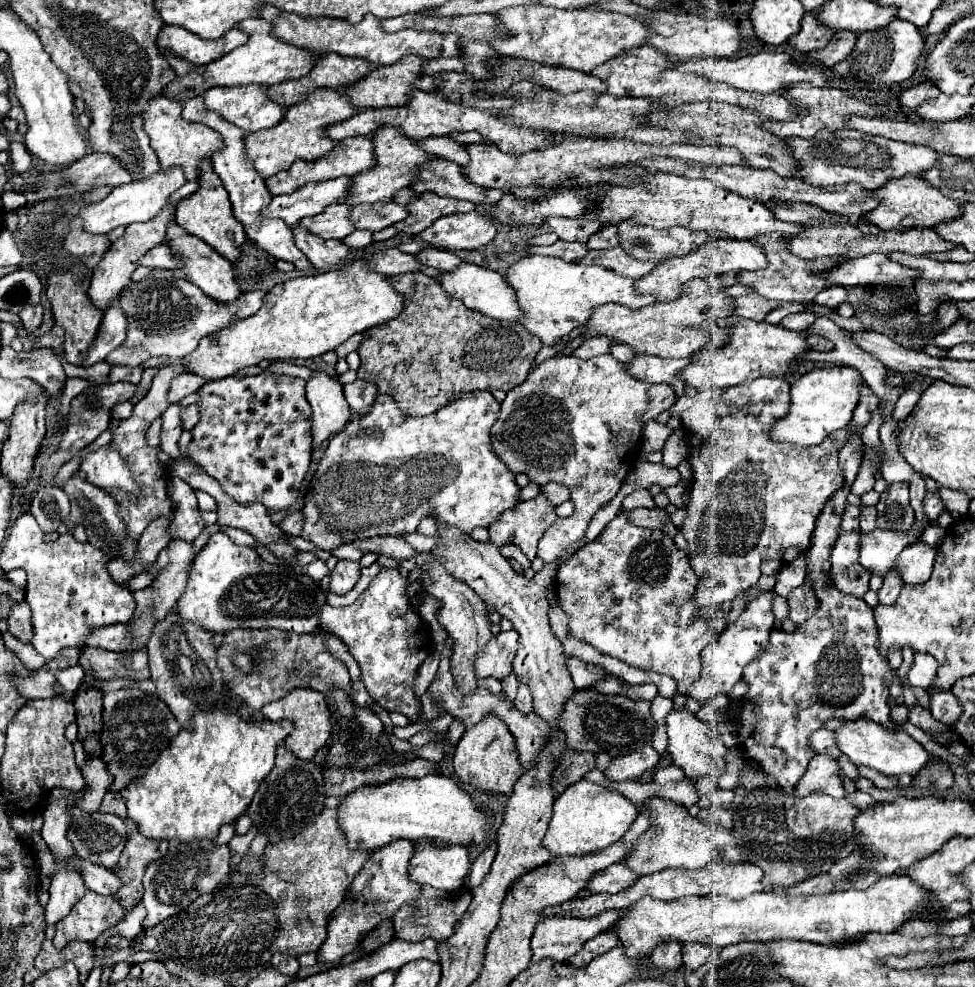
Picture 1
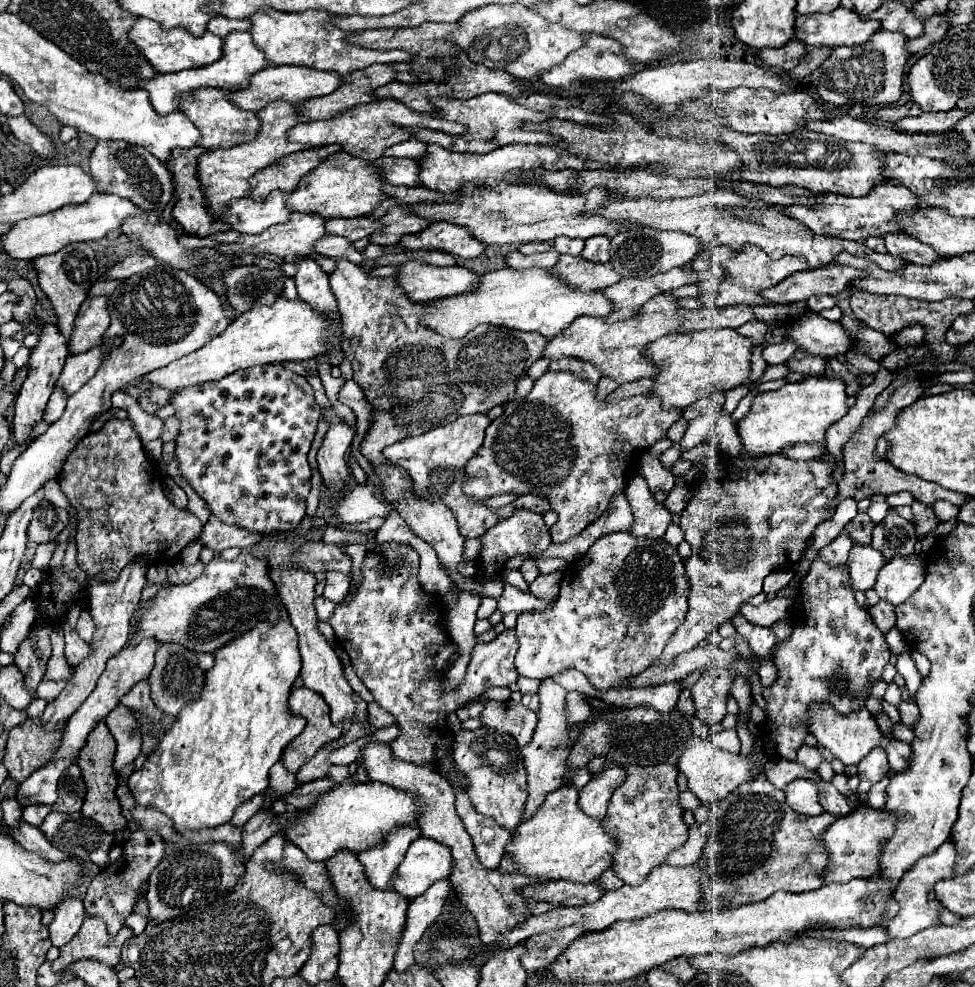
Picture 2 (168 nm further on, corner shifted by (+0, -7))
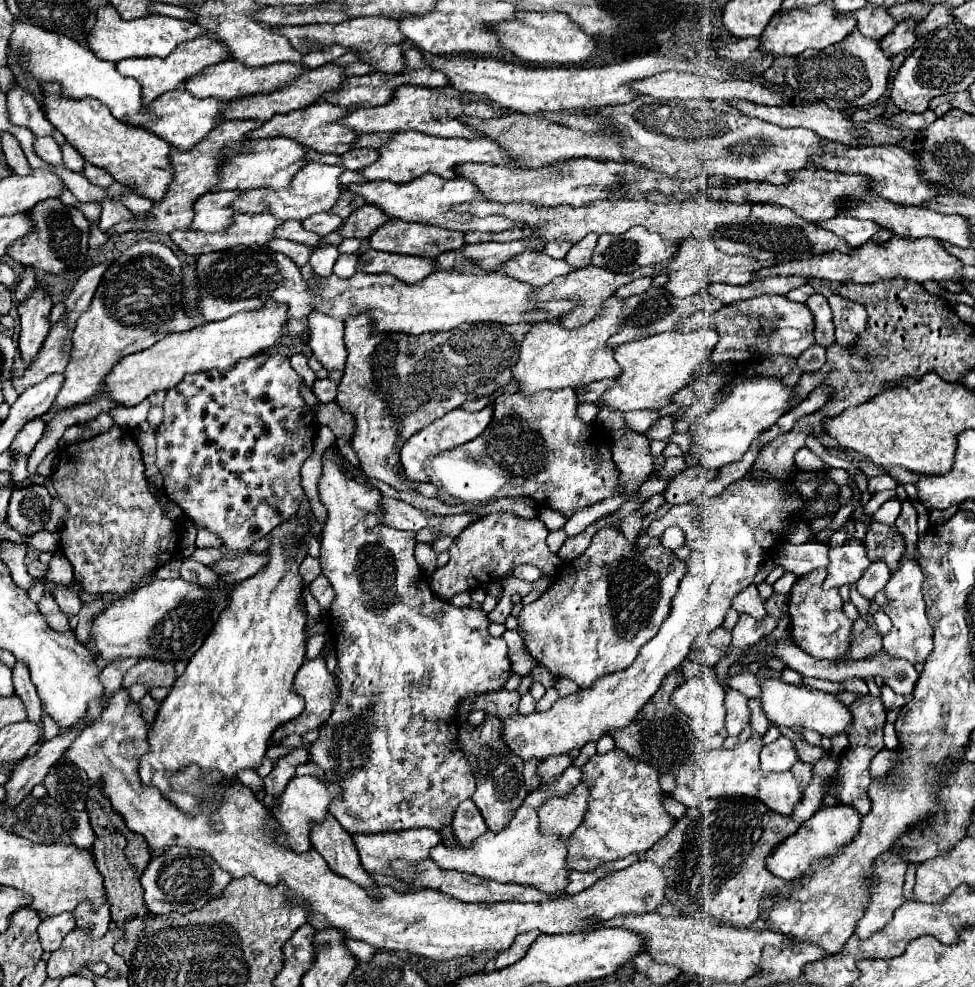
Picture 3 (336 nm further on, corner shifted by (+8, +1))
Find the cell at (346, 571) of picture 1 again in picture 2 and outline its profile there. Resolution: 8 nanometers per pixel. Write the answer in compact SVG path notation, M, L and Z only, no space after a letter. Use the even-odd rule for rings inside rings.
M328 572L326 574L326 588L324 588L324 598L332 602L342 602L346 592L350 590L350 574L342 572Z

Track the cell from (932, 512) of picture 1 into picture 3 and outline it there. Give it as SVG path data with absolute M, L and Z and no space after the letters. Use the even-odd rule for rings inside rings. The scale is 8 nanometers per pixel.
M906 500L902 504L902 512L896 520L896 528L898 532L904 536L904 554L912 560L918 562L918 548L916 548L916 542L918 542L918 526L916 526L916 510L912 506L910 500Z

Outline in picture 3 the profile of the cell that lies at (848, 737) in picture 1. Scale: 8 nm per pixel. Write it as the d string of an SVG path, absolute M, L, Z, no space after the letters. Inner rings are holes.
M758 678L758 686L760 686L760 702L762 702L762 710L768 716L770 722L778 724L778 726L804 726L804 728L812 728L816 732L820 732L822 736L832 738L838 732L844 732L846 726L850 724L850 712L846 706L842 706L834 694L822 692L822 690L814 690L808 688L804 684L786 684L782 680L776 678Z

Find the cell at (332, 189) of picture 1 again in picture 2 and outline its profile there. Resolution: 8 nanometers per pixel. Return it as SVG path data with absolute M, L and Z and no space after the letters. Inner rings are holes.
M274 190L266 202L256 202L250 196L242 200L234 200L234 204L228 206L228 210L222 216L228 224L232 224L232 230L238 230L242 234L258 234L274 224L284 224L290 220L292 208L286 202L288 192Z

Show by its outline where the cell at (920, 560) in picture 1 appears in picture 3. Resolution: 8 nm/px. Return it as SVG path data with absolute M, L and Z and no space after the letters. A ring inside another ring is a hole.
M874 562L874 564L868 566L868 570L862 574L862 578L856 582L856 590L858 590L864 598L872 600L874 594L880 592L880 590L886 586L888 578L890 578L890 570L886 568L886 564Z

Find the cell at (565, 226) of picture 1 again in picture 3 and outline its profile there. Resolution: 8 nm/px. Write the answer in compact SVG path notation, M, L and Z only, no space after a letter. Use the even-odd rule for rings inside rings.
M556 240L556 242L548 242L546 246L544 246L544 252L548 254L548 256L552 256L552 258L564 258L566 254L568 254L568 248L570 248L572 244L570 242L566 242L566 240Z

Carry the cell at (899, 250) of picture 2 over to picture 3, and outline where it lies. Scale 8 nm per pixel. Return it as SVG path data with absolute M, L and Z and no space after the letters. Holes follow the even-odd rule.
M838 214L830 220L824 220L818 226L844 238L850 248L858 248L858 246L866 244L880 230L880 226L870 220L858 220L858 218L852 218L846 214Z

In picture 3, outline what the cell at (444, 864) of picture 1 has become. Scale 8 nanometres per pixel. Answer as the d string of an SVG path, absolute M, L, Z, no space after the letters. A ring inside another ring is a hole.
M418 828L418 830L400 830L400 832L380 832L380 834L354 834L354 844L360 856L360 864L364 866L366 872L376 872L376 874L392 874L392 868L388 866L394 860L406 860L406 862L422 862L430 858L430 850L442 842L440 834L428 828Z

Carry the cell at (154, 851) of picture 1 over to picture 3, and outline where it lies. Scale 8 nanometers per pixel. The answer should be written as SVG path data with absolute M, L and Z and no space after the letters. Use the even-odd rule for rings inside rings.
M82 902L74 910L74 918L76 918L76 928L86 930L92 938L102 938L108 932L110 924L110 904L106 902L102 908L94 910L88 902Z

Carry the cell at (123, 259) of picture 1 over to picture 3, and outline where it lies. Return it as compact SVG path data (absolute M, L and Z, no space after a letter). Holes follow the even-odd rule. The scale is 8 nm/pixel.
M60 320L56 326L50 328L38 356L28 364L28 368L24 370L22 378L16 378L12 382L14 390L18 394L22 394L28 386L40 384L44 382L50 374L58 374L64 372L66 364L68 364L68 356L62 356L60 348L68 338L68 328L66 328L66 320Z

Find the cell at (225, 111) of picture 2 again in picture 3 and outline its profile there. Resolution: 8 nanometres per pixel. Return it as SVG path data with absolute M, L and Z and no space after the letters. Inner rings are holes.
M176 88L166 92L162 98L154 100L148 106L148 112L156 114L156 120L150 120L150 124L146 124L146 130L150 130L152 134L156 134L158 138L166 140L172 146L178 146L180 150L190 150L194 144L198 144L212 128L216 128L222 118L220 112L224 110L224 102L216 100L216 98L194 98L190 96L190 92L186 92L186 88Z

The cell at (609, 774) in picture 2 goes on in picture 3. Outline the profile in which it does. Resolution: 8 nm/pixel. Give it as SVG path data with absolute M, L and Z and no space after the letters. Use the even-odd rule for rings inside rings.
M578 784L566 796L552 796L538 808L540 830L548 836L568 838L582 822L588 810L588 788Z

